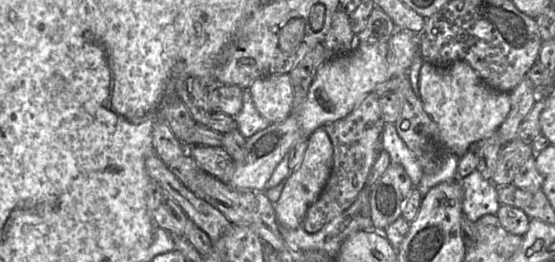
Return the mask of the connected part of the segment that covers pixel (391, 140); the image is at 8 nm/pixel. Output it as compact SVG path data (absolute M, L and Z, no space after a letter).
M385 123L381 135L381 148L389 153L391 163L400 164L409 175L414 187L420 183L423 171L414 153L397 133L393 123Z

